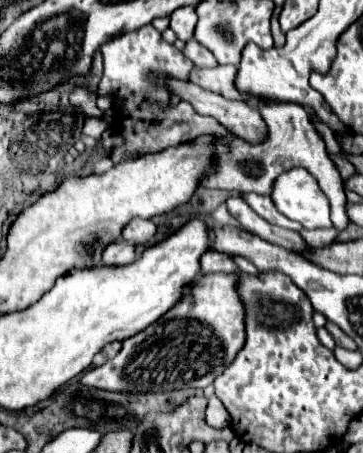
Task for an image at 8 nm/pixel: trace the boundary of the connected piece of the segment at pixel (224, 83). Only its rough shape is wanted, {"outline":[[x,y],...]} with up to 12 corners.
{"outline":[[236,66],[192,68],[190,80],[224,98],[250,102],[234,90]]}

